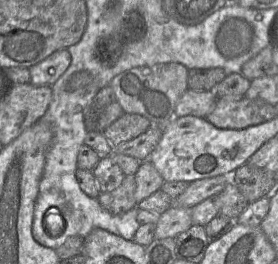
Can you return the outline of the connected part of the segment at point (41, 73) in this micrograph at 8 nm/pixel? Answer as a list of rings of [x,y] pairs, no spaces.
[[[66,49],[58,50],[43,61],[29,67],[30,83],[34,86],[52,86],[67,70],[71,55]]]

